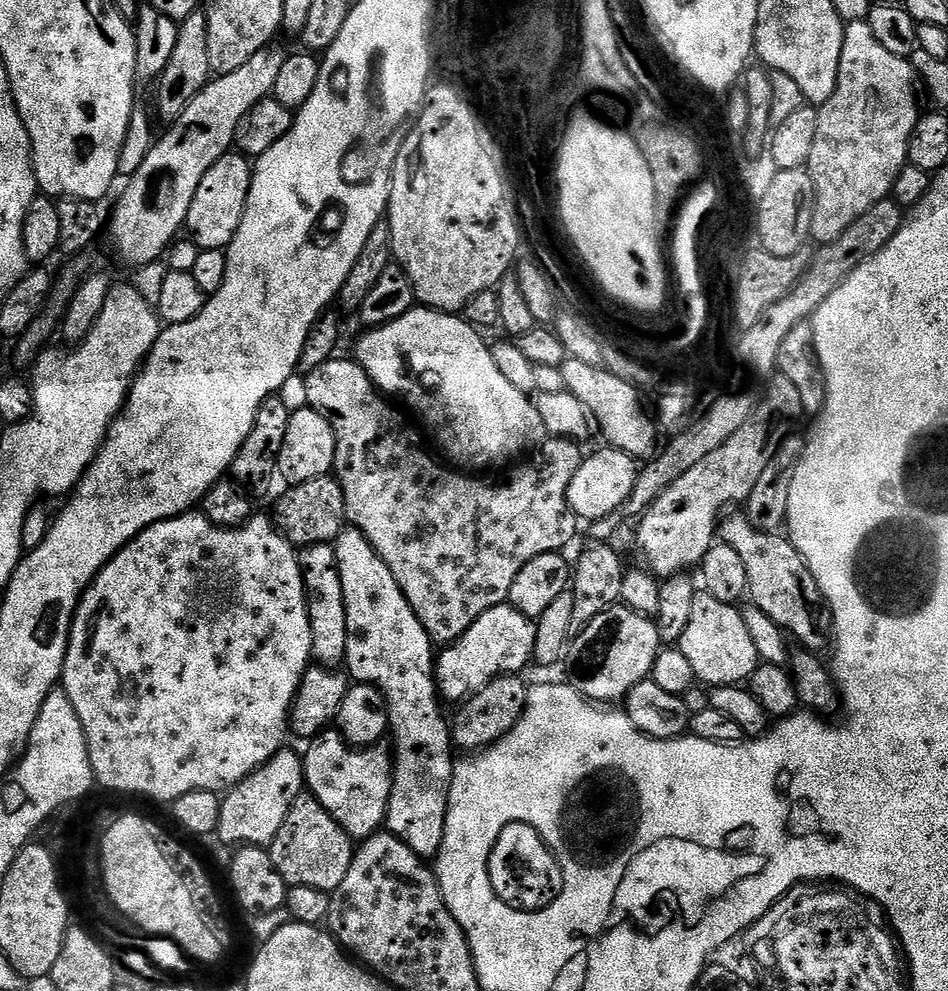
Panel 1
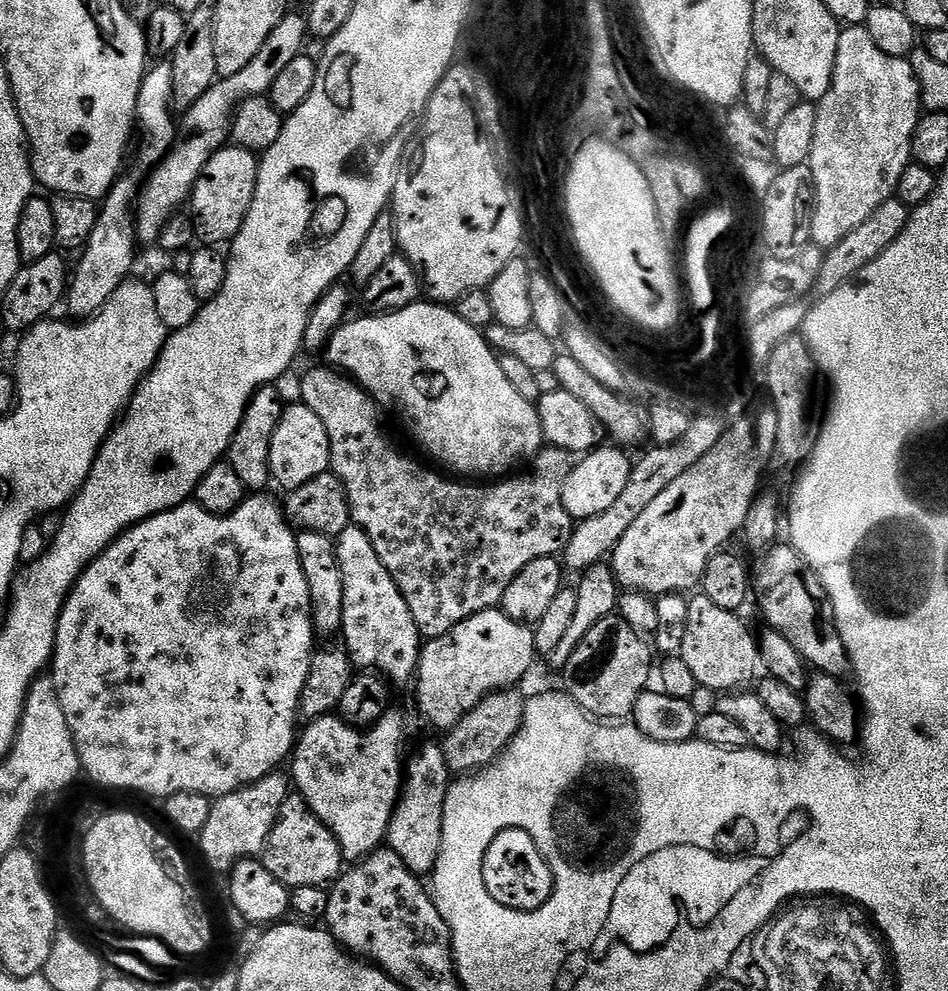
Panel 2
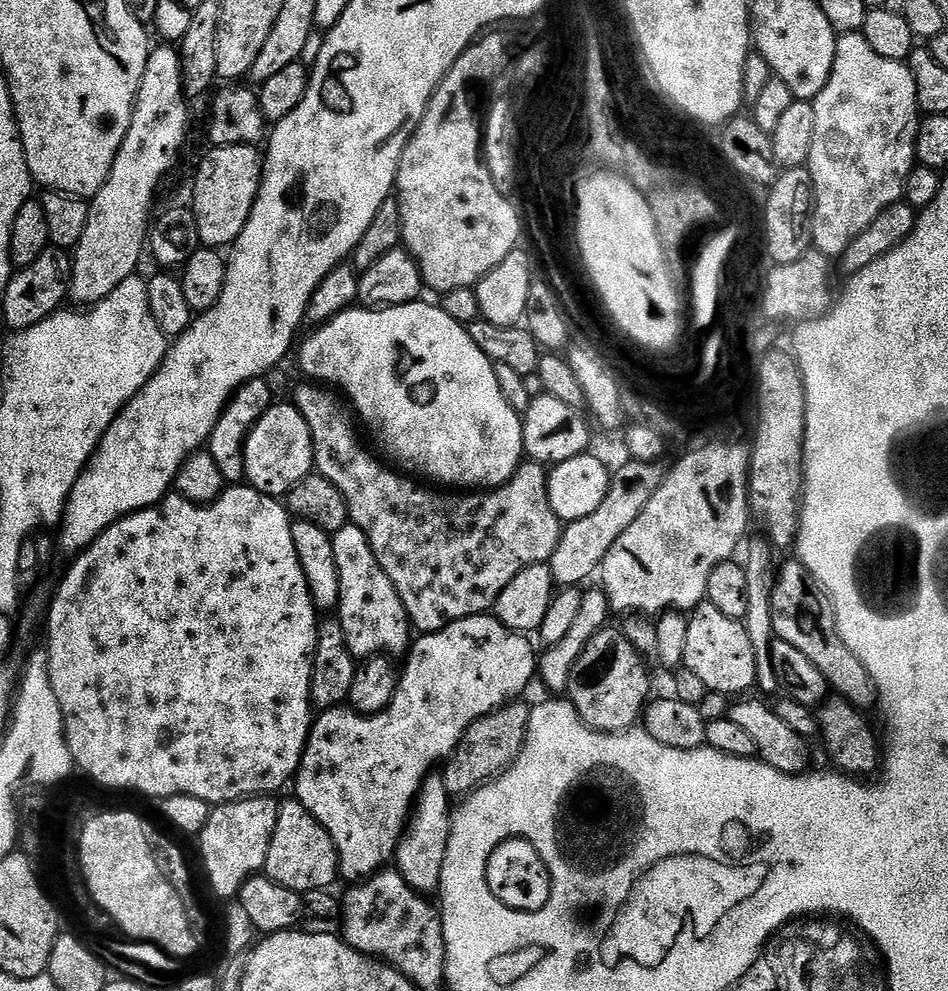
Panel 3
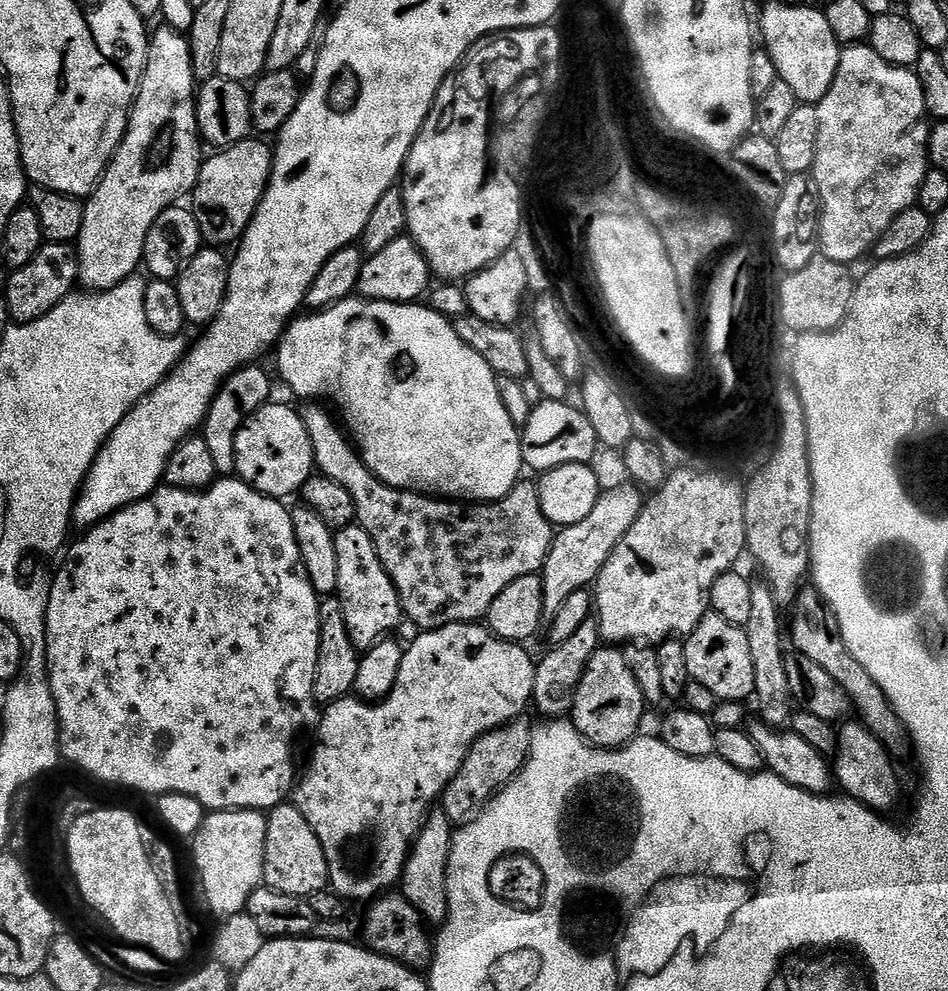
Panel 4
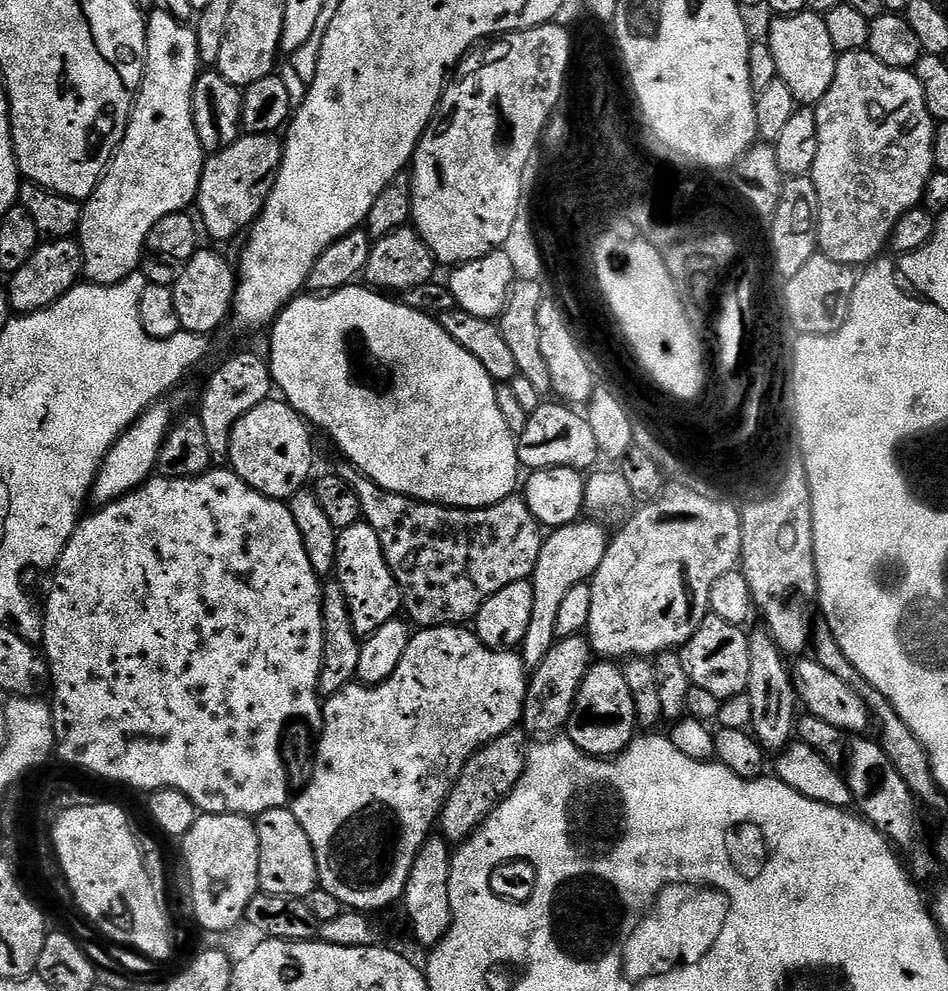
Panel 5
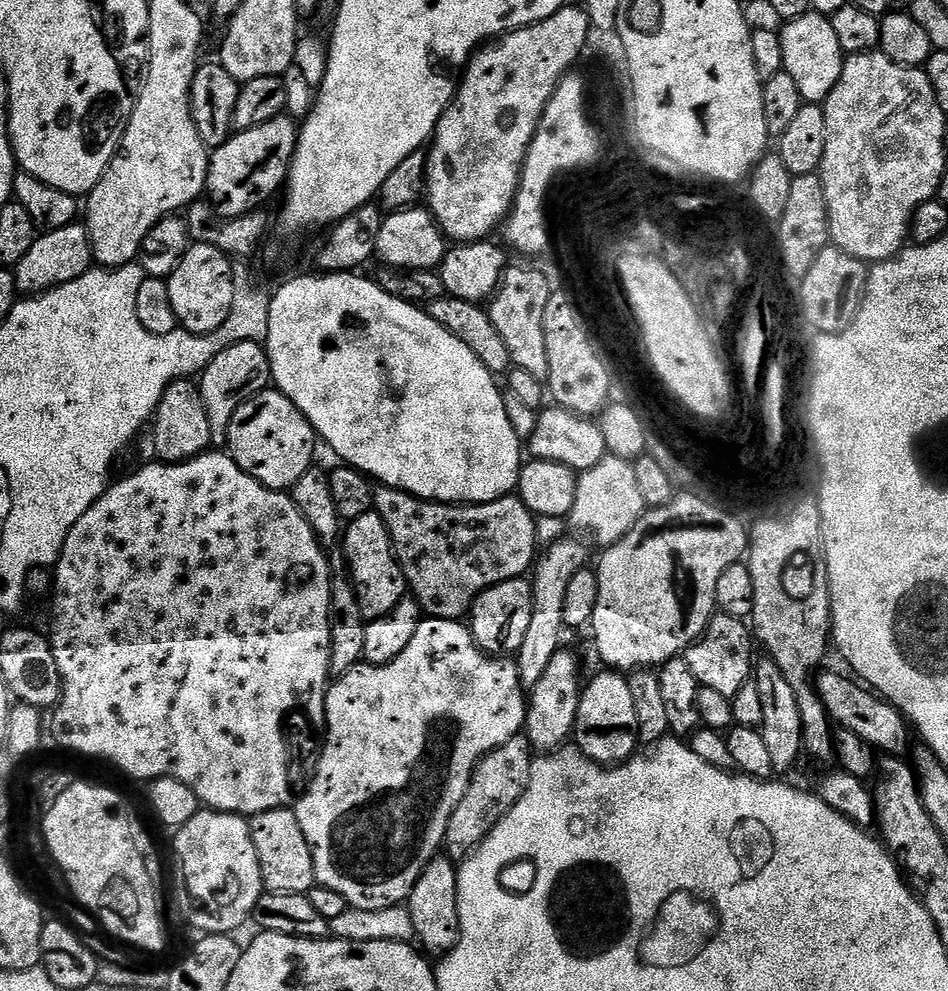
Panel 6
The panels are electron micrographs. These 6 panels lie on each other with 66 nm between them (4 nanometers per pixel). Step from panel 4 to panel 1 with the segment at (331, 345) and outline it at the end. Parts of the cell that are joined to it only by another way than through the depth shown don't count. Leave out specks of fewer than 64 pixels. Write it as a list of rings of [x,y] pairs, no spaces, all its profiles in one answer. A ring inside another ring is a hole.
[[[417,306],[412,311],[402,314],[402,318],[398,318],[389,324],[384,324],[380,328],[365,331],[363,334],[365,336],[356,344],[356,353],[354,353],[356,363],[364,367],[366,374],[376,383],[376,387],[380,389],[385,397],[393,398],[392,396],[397,396],[430,431],[436,432],[436,440],[440,443],[441,450],[449,456],[447,459],[457,469],[480,470],[476,468],[492,468],[495,464],[502,463],[503,460],[514,459],[519,452],[524,452],[527,448],[533,447],[532,449],[535,449],[545,443],[548,436],[548,427],[542,422],[542,418],[538,414],[535,403],[530,399],[529,393],[510,386],[509,380],[498,371],[498,366],[494,366],[491,347],[487,343],[484,345],[483,338],[479,336],[481,333],[468,320],[456,314],[437,312],[435,308]]]

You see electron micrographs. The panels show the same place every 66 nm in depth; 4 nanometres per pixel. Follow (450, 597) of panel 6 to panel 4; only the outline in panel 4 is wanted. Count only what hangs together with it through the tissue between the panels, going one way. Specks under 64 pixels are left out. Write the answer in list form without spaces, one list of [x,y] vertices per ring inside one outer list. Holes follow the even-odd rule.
[[[323,403],[305,404],[308,405],[301,407],[299,413],[306,426],[306,434],[310,434],[312,453],[316,459],[315,467],[334,482],[346,486],[346,494],[354,498],[355,523],[366,530],[366,534],[370,534],[370,542],[374,542],[374,550],[378,550],[378,558],[398,590],[400,610],[407,623],[409,620],[410,623],[417,624],[417,629],[427,630],[483,621],[494,598],[502,594],[502,590],[506,590],[506,586],[510,586],[514,578],[531,576],[543,569],[544,560],[552,545],[554,525],[546,518],[546,514],[542,514],[535,483],[517,482],[510,494],[491,502],[457,502],[395,488],[381,482],[365,466],[363,458],[350,443],[345,429],[338,423],[335,415],[332,417],[323,408]]]

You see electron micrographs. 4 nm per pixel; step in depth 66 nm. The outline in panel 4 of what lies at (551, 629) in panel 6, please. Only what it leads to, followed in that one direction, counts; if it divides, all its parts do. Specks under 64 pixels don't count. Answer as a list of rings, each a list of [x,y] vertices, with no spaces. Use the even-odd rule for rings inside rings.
[[[627,483],[620,484],[609,492],[608,489],[601,491],[600,501],[596,503],[594,510],[590,510],[590,514],[586,514],[586,518],[582,518],[582,522],[574,522],[553,535],[542,569],[544,607],[549,613],[555,614],[571,592],[587,589],[595,581],[614,546],[644,509],[645,493],[635,483]]]

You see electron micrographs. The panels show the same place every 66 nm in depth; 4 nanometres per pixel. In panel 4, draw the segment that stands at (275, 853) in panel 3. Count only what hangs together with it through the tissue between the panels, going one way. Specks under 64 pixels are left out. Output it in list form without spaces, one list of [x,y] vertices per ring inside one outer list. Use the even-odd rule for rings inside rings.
[[[285,802],[271,809],[267,817],[263,887],[305,898],[315,892],[325,891],[329,887],[326,856],[322,844],[318,842],[318,834],[310,830],[310,822],[302,818],[292,802]]]

